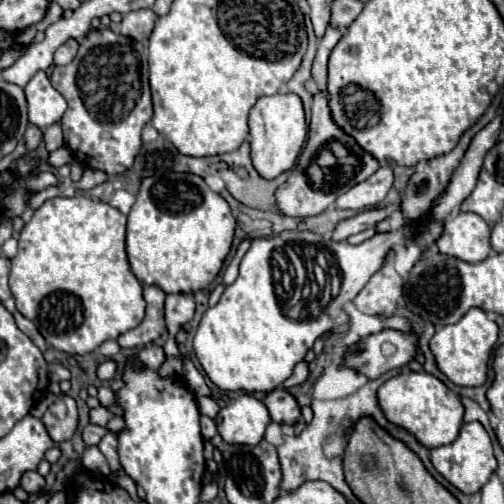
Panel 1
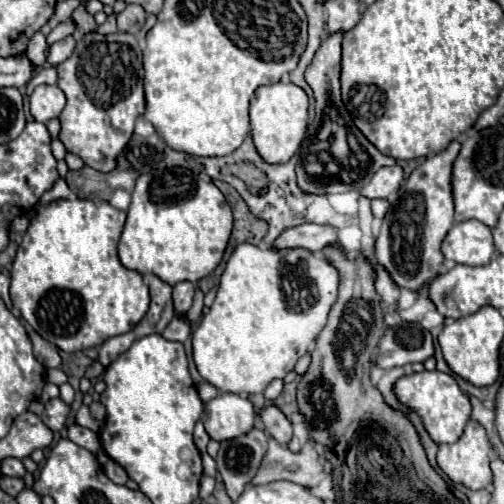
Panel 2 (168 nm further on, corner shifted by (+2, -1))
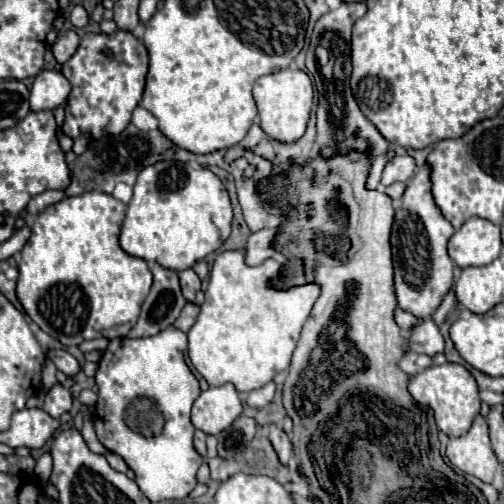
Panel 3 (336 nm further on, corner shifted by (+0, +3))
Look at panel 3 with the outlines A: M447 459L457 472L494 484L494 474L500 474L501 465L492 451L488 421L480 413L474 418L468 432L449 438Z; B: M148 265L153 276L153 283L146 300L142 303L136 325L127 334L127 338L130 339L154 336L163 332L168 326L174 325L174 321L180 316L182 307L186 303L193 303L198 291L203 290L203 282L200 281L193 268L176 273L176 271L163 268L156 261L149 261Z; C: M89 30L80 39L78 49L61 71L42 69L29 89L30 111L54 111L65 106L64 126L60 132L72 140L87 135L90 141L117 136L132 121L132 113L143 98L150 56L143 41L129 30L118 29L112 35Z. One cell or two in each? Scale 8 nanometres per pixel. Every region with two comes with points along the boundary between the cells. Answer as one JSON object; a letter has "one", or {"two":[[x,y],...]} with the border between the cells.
{"A":"one","B":{"two":[[179,273],[180,291],[187,302]]},"C":{"two":[[61,71],[70,85],[70,91],[64,105]]}}

